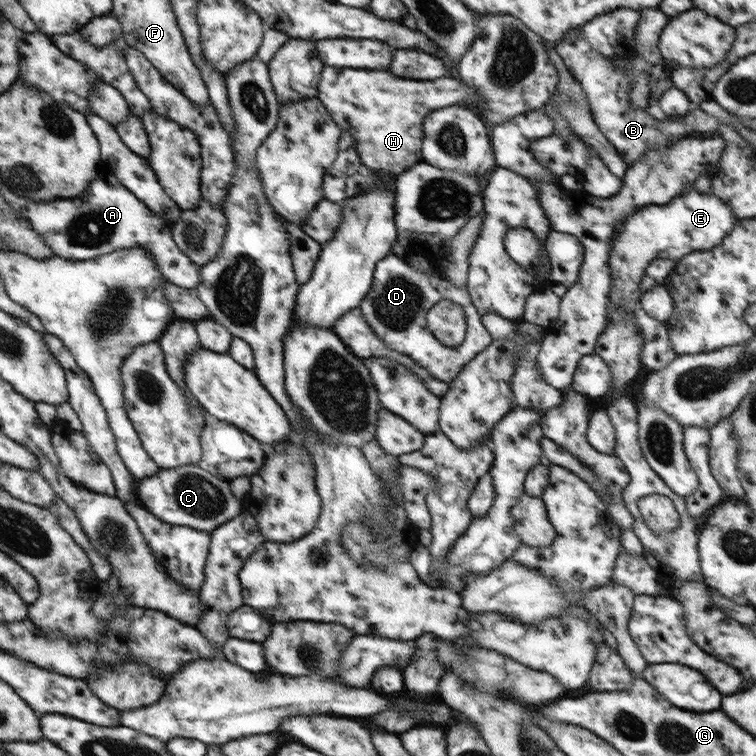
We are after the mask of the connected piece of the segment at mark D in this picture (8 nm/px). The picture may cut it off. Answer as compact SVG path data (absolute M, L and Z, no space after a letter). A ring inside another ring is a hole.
M393 253L379 261L374 278L370 294L359 307L363 316L384 344L400 354L412 357L412 360L424 370L428 370L432 377L444 383L452 383L463 370L463 366L476 355L482 354L494 341L467 288L456 287L447 278L441 278L434 272L422 273L410 267L404 258L398 258ZM442 300L450 300L464 309L465 339L456 348L442 344L428 328L427 313Z

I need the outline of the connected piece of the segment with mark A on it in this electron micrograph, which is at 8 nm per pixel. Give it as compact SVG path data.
M106 167L101 170L99 178L91 184L91 188L86 194L79 198L62 198L54 201L32 200L27 196L22 196L19 192L14 192L6 185L1 188L1 193L20 216L27 218L31 222L31 226L46 237L48 245L54 249L54 253L58 257L69 260L94 260L94 258L120 250L142 248L142 250L146 250L150 254L150 258L154 260L157 270L168 283L181 288L196 289L202 282L200 267L175 244L173 225L160 217L150 206L144 204L144 201L140 200L131 189L128 189L115 176L115 173L108 171Z

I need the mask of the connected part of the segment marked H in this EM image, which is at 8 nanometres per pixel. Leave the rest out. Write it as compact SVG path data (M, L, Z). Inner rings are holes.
M323 66L321 79L318 83L318 97L326 106L327 111L342 129L354 137L355 149L362 164L378 172L386 172L398 176L407 171L413 164L423 161L421 144L423 137L423 122L433 110L469 103L481 105L483 98L473 88L462 81L451 77L442 77L424 82L424 80L402 80L388 72L376 70L358 70L358 68L336 68Z

